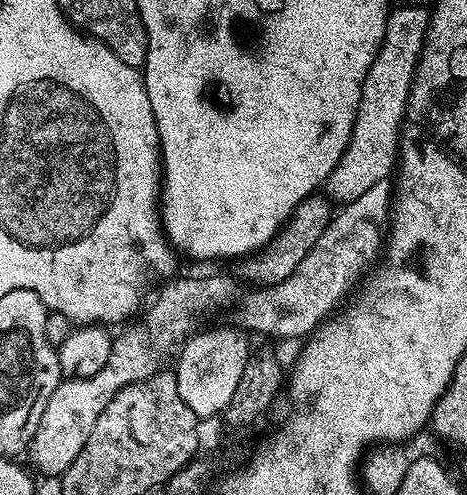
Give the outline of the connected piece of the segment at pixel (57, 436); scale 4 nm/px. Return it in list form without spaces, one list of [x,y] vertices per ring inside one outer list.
[[[211,274],[208,278],[179,277],[162,283],[150,295],[138,317],[124,325],[119,335],[114,335],[108,363],[96,375],[88,378],[64,377],[57,388],[53,388],[53,396],[49,396],[49,404],[45,404],[41,424],[29,447],[30,465],[36,471],[39,469],[43,474],[62,476],[69,464],[81,456],[81,448],[85,448],[85,440],[89,440],[89,432],[93,432],[93,424],[97,424],[97,418],[105,412],[109,402],[131,383],[144,382],[160,373],[164,369],[163,358],[171,353],[172,357],[200,329],[199,321],[206,314],[213,313],[226,302],[236,301],[236,279],[227,274]]]

